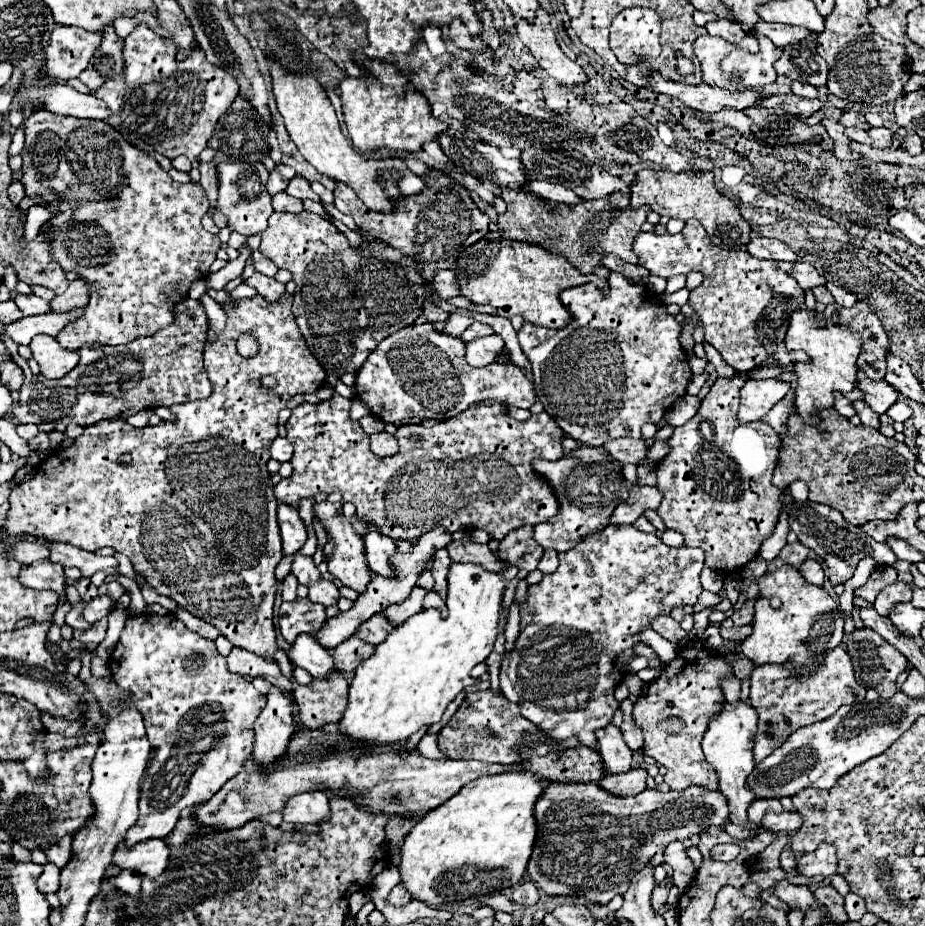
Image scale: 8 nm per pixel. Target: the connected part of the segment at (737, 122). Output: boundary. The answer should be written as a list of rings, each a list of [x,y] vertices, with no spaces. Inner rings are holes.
[[[723,108],[723,110],[715,112],[715,114],[699,114],[697,118],[699,118],[701,122],[705,122],[705,124],[707,124],[707,122],[721,122],[721,124],[725,124],[725,126],[737,130],[743,138],[755,140],[755,134],[753,134],[753,130],[751,130],[753,122],[751,122],[751,118],[749,118],[745,112],[741,112],[741,110]]]

